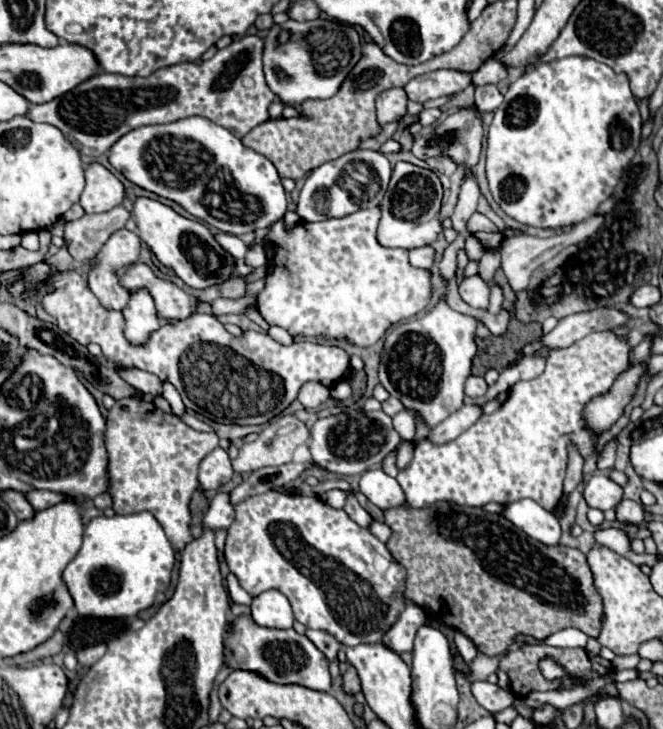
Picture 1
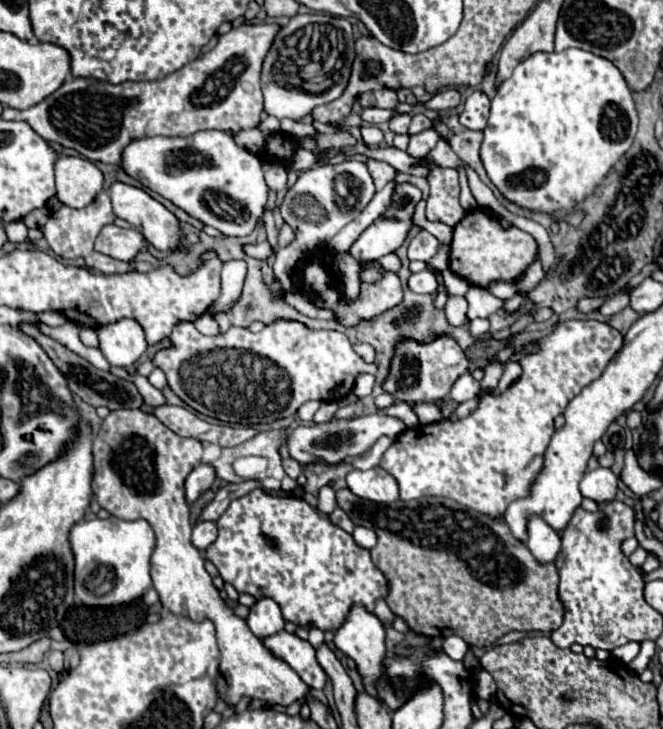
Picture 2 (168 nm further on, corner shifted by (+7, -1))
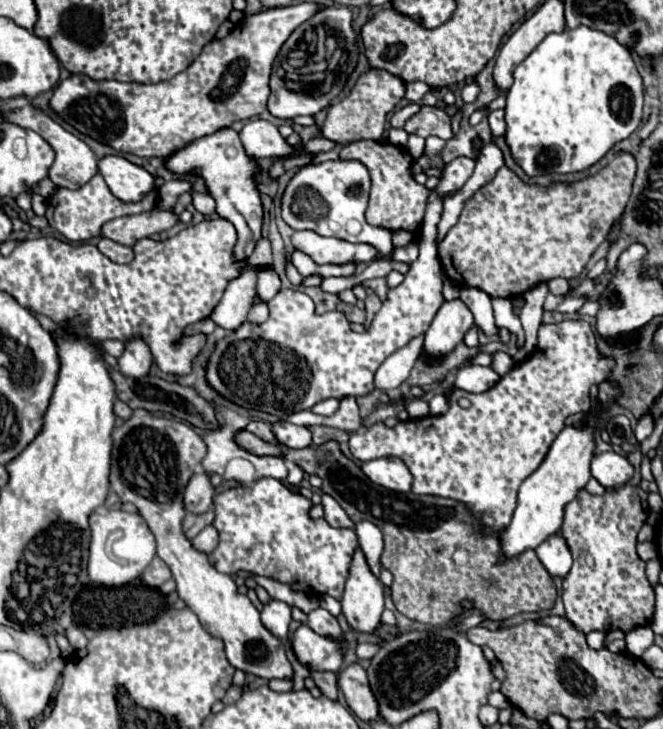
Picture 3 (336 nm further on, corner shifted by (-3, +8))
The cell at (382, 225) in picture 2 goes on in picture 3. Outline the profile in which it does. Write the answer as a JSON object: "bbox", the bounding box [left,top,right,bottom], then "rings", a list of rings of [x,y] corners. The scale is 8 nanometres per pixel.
{"bbox":[292,230,376,264],"rings":[[[304,230],[292,234],[294,248],[306,252],[316,264],[344,264],[344,262],[370,262],[376,256],[376,248],[370,244],[352,244],[340,238],[324,238],[316,232]]]}

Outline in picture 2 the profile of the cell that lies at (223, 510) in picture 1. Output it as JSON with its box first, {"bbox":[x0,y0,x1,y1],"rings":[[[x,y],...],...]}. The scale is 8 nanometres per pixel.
{"bbox":[192,521,216,551],"rings":[[[204,521],[204,523],[198,523],[194,527],[194,531],[192,531],[192,545],[198,551],[204,551],[214,541],[216,541],[216,523]]]}

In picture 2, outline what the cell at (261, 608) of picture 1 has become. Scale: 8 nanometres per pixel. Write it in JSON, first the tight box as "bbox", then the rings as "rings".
{"bbox":[246,597,284,639],"rings":[[[268,597],[256,601],[256,605],[250,607],[250,615],[248,615],[246,623],[248,623],[250,631],[260,639],[270,637],[284,629],[284,617],[280,613],[280,607]]]}

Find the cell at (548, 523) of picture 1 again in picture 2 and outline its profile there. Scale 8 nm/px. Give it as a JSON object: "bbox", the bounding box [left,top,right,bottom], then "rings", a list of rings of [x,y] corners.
{"bbox":[526,517,560,565],"rings":[[[532,517],[532,521],[528,521],[528,535],[530,537],[526,541],[526,547],[530,549],[534,559],[542,565],[554,563],[560,553],[560,535],[554,529],[548,529],[548,525],[540,521],[540,517]]]}

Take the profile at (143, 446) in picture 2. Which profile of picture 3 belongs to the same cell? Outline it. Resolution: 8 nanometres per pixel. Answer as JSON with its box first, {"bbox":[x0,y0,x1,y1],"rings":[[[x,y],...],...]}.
{"bbox":[110,410,294,680],"rings":[[[134,410],[122,426],[112,432],[112,470],[110,488],[122,502],[132,502],[138,514],[146,520],[158,544],[158,558],[162,558],[176,580],[176,592],[186,606],[198,616],[202,626],[224,640],[228,662],[246,674],[258,678],[292,680],[294,670],[286,656],[286,646],[260,622],[260,612],[248,600],[238,594],[234,580],[228,574],[218,572],[204,552],[198,552],[190,538],[182,530],[186,518],[184,490],[192,478],[196,466],[206,456],[206,444],[202,436],[186,422],[154,416],[146,410]]]}

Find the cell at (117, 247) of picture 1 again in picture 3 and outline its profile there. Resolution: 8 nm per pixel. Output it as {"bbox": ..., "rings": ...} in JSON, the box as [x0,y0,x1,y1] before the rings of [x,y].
{"bbox":[100,210,178,246],"rings":[[[150,210],[136,216],[120,216],[102,226],[100,238],[114,240],[124,246],[134,246],[142,238],[150,238],[162,230],[170,230],[178,222],[178,216],[164,210]]]}

